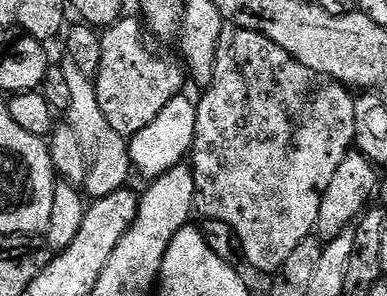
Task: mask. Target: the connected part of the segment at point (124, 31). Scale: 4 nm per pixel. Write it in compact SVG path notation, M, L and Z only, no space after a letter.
M122 16L101 34L103 60L95 79L99 108L103 108L103 116L107 116L111 128L127 140L143 132L143 128L147 128L147 124L151 124L151 120L171 104L176 94L182 93L181 85L187 82L182 63L156 54L149 42L150 35L137 16Z

